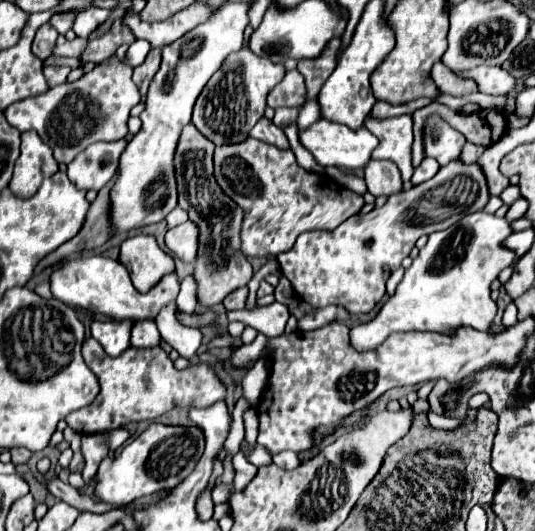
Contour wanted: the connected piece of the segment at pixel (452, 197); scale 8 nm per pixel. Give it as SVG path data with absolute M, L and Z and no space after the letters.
M453 160L431 180L389 196L385 206L369 214L351 216L331 232L303 232L289 252L277 256L277 262L301 302L313 308L335 304L343 306L349 314L365 314L383 298L389 274L409 256L419 236L445 230L463 216L483 210L487 198L487 182L481 168L477 164L467 166Z

